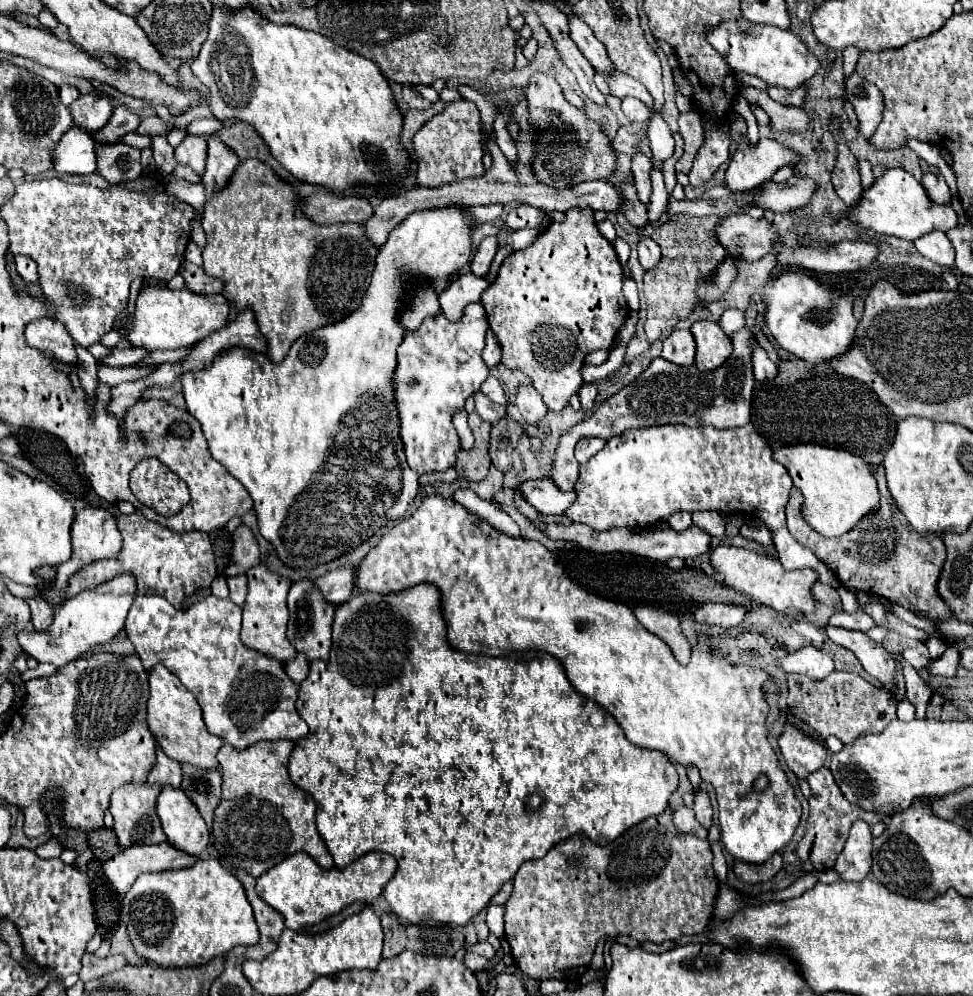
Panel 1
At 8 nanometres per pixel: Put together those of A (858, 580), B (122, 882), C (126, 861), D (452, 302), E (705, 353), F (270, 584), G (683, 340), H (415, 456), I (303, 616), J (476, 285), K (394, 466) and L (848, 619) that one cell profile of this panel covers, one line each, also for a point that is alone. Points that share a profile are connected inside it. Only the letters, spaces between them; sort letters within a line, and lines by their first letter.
A
B C
D J
E
F
G
H
I
K
L

